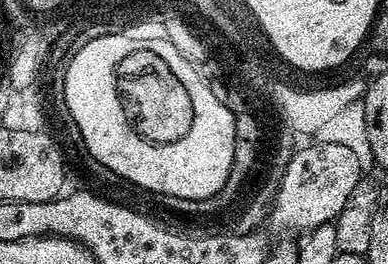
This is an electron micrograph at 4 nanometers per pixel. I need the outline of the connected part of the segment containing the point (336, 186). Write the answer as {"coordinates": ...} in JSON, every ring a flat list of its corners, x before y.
{"coordinates":[[317,141,311,147,299,146,283,171,278,192,270,208,269,222,290,231,309,233,325,223,333,223,348,202,352,189,364,178,364,169,345,145,328,145]]}

